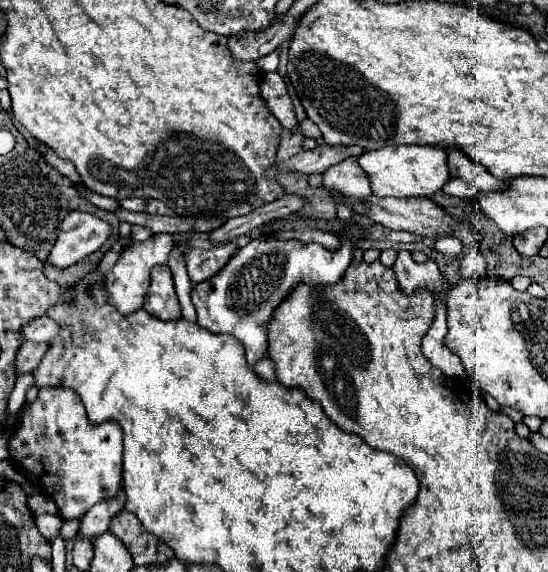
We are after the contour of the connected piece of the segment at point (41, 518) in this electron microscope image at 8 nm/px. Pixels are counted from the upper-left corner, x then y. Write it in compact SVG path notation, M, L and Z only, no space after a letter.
M39 514L35 516L35 524L39 524L39 532L45 534L45 538L55 538L61 530L63 520L59 516L51 516L51 514Z

